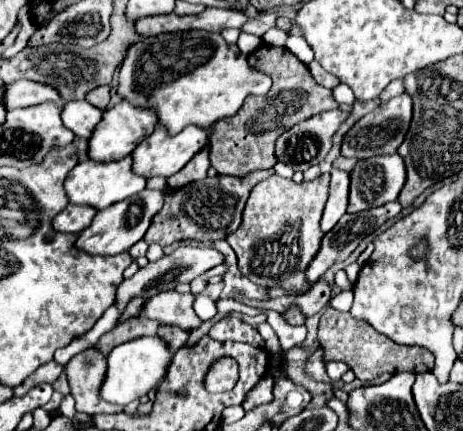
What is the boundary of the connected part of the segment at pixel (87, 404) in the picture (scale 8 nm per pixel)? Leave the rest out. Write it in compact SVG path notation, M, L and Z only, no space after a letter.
M88 348L76 354L68 364L68 382L72 396L76 398L76 410L84 414L100 414L100 412L118 412L122 408L108 406L108 402L98 398L100 382L104 380L104 356L96 348Z

